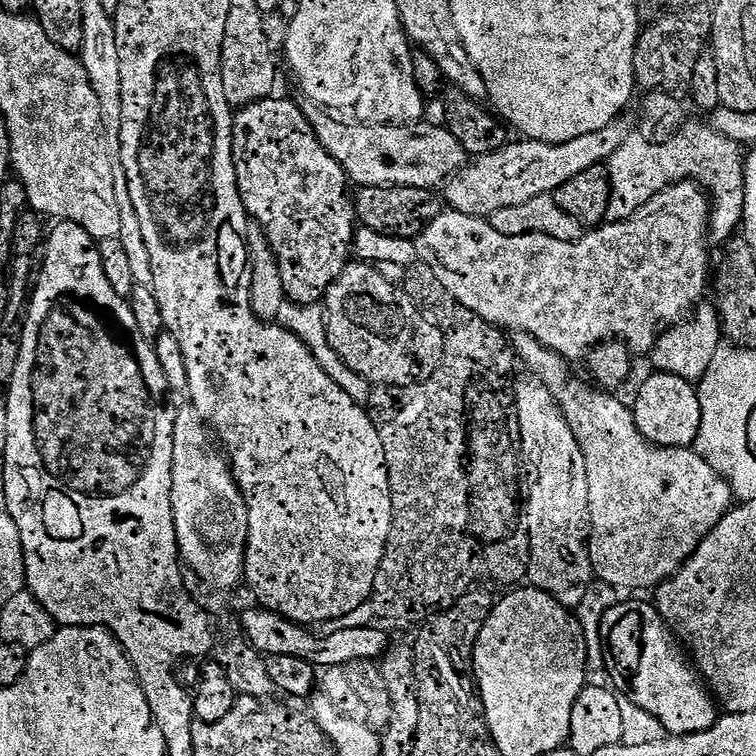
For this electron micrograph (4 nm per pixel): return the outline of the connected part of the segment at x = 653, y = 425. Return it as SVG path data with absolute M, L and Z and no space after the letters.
M665 372L652 374L636 396L634 411L638 430L651 444L659 444L661 448L687 448L695 445L702 422L702 410L700 393L693 381Z

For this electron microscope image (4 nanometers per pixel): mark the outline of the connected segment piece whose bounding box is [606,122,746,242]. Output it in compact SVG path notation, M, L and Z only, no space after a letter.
M708 122L685 123L675 135L661 144L648 141L642 135L631 134L606 161L612 183L608 220L615 222L630 218L641 206L650 202L650 198L654 198L671 184L690 180L699 184L708 194L708 230L711 239L727 242L733 239L744 218L745 159L741 145L718 134L718 130L714 130Z

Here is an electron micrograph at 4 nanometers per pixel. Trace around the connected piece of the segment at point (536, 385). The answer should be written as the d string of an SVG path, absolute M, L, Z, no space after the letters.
M521 379L519 383L516 384L520 390L520 421L522 422L522 446L524 447L524 454L529 461L531 459L536 460L536 469L532 472L532 485L530 485L529 488L527 485L526 488L526 535L528 538L528 574L526 580L531 587L553 596L563 608L576 610L594 581L592 563L590 562L590 554L588 553L588 534L590 531L590 482L586 478L586 458L578 446L578 438L574 438L574 430L570 430L570 426L564 420L564 416L560 413L560 408L556 404L556 400L553 399L548 388L544 388L542 382L538 379L527 379L528 380Z

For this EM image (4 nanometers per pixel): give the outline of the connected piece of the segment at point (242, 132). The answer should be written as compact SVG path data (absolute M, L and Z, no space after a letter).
M276 99L259 100L253 104L246 105L246 107L239 109L235 113L232 122L232 161L234 162L234 170L236 171L236 181L238 182L238 190L240 191L242 202L245 204L245 210L247 210L249 217L255 223L257 220L268 232L267 247L276 256L277 264L281 268L282 282L285 286L287 299L293 304L319 305L323 301L324 293L328 291L329 286L340 277L342 270L350 262L350 253L353 251L353 243L357 238L358 229L356 205L350 192L348 196L348 188L350 189L349 176L319 142L315 130L311 126L311 122L308 121L305 109L300 109L298 105L291 104L288 100Z

